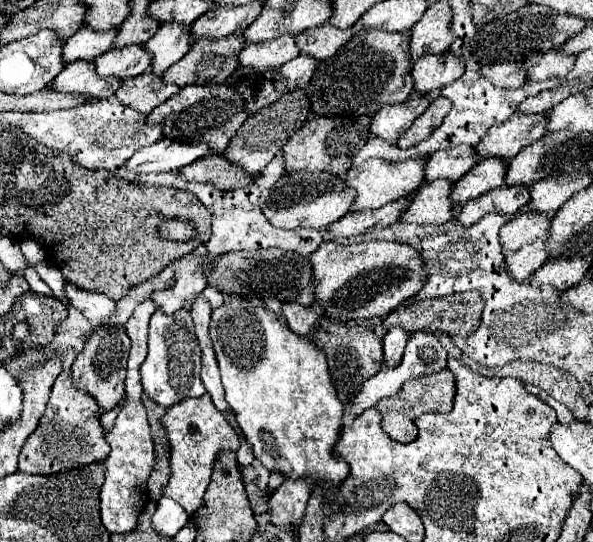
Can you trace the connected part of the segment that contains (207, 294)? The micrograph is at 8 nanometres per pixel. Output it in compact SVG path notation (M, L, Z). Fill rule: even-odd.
M209 286L203 290L203 298L211 304L211 308L213 308L213 310L215 310L215 308L219 308L219 306L223 304L223 294L221 294L221 292L217 292L215 288L209 288Z

